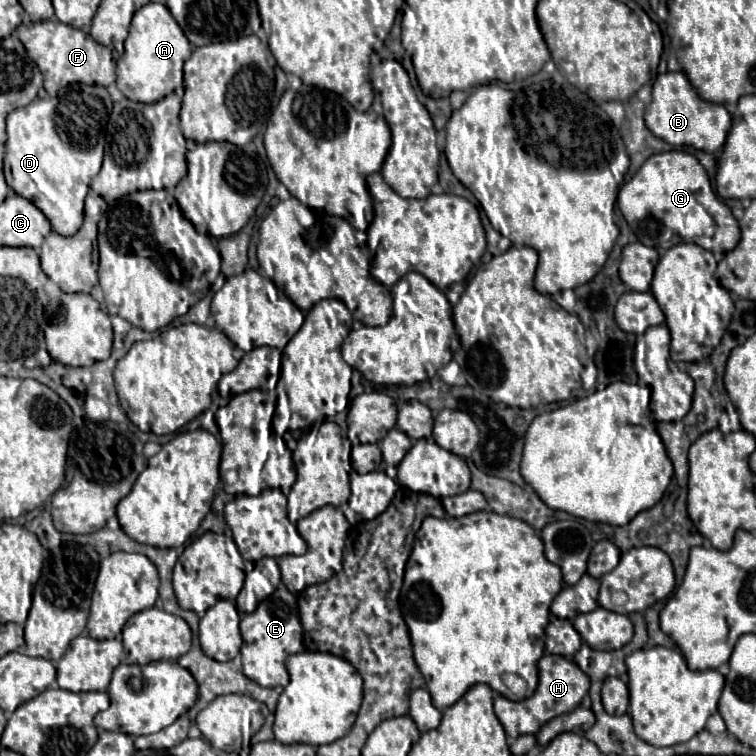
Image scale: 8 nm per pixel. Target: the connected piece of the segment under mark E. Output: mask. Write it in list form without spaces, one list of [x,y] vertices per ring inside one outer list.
[[[280,585],[270,597],[266,597],[254,613],[248,613],[240,621],[240,633],[244,639],[242,645],[242,671],[248,679],[256,681],[260,687],[286,687],[288,685],[288,671],[286,671],[286,657],[304,651],[302,645],[302,625],[298,619],[298,605],[296,597]]]

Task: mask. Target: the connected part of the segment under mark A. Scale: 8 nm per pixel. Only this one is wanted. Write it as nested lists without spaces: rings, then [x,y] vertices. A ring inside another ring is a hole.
[[[148,3],[134,13],[130,33],[124,41],[126,71],[118,71],[116,87],[132,101],[156,103],[183,84],[184,61],[190,57],[192,47],[178,27],[176,19],[162,3]]]

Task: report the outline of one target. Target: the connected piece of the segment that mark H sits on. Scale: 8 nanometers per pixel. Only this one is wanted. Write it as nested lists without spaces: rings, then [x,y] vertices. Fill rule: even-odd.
[[[544,655],[538,661],[538,687],[534,691],[532,697],[524,699],[524,701],[510,701],[502,695],[496,695],[494,699],[494,713],[498,717],[498,721],[502,723],[506,735],[510,737],[520,737],[520,735],[530,735],[530,733],[538,733],[538,729],[550,721],[556,715],[568,713],[574,707],[578,707],[584,699],[584,695],[588,693],[590,687],[590,679],[588,675],[574,665],[570,659],[562,657],[562,655]]]

